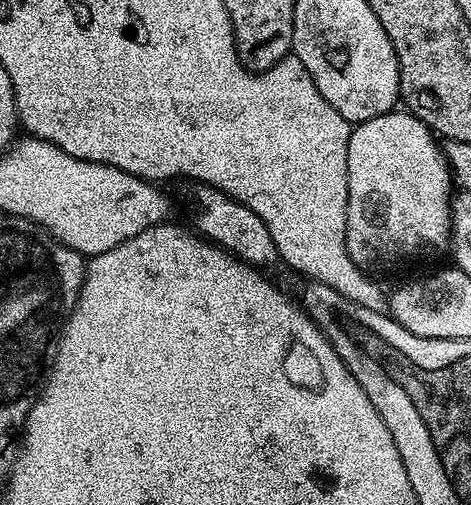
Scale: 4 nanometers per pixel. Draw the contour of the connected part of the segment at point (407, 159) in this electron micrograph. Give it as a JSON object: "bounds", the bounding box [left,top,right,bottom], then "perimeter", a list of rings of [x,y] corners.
{"bounds":[346,111,454,271],"perimeter":[[[391,111],[388,113],[380,114],[376,118],[366,119],[364,122],[357,124],[352,130],[350,135],[350,147],[348,148],[348,210],[346,211],[346,251],[350,251],[350,259],[361,269],[368,271],[371,270],[371,265],[380,265],[383,261],[400,261],[403,257],[420,257],[423,253],[432,253],[435,249],[440,249],[449,244],[450,241],[450,198],[454,193],[454,182],[452,179],[452,171],[448,167],[448,158],[444,156],[444,150],[441,142],[437,140],[431,129],[426,123],[422,123],[413,113],[407,111]]]}

